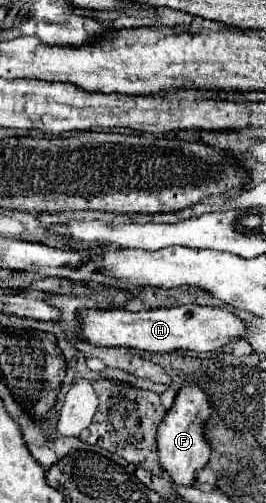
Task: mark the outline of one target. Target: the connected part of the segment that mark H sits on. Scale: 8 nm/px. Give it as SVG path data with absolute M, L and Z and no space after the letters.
M178 306L178 308L158 308L148 312L86 310L80 314L80 324L82 324L82 338L94 346L126 346L146 352L220 350L232 340L244 338L250 330L250 326L234 312L230 312L228 308L214 308L214 306Z

